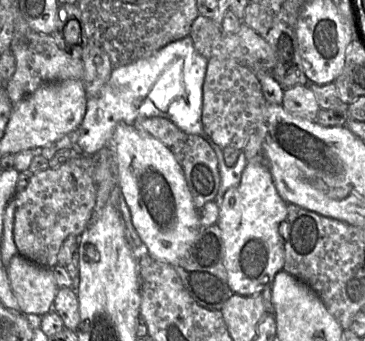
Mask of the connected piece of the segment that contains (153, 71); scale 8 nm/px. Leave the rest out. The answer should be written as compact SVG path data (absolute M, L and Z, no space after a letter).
M189 36L173 41L154 54L127 65L114 67L98 97L88 98L83 121L77 130L76 148L82 154L94 154L113 143L115 128L120 123L133 124L140 118L164 117L171 120L186 134L200 135L215 150L220 169L222 187L215 198L221 207L225 193L237 186L248 164L244 151L234 166L227 166L223 148L206 134L202 123L203 84L208 59L194 47Z

